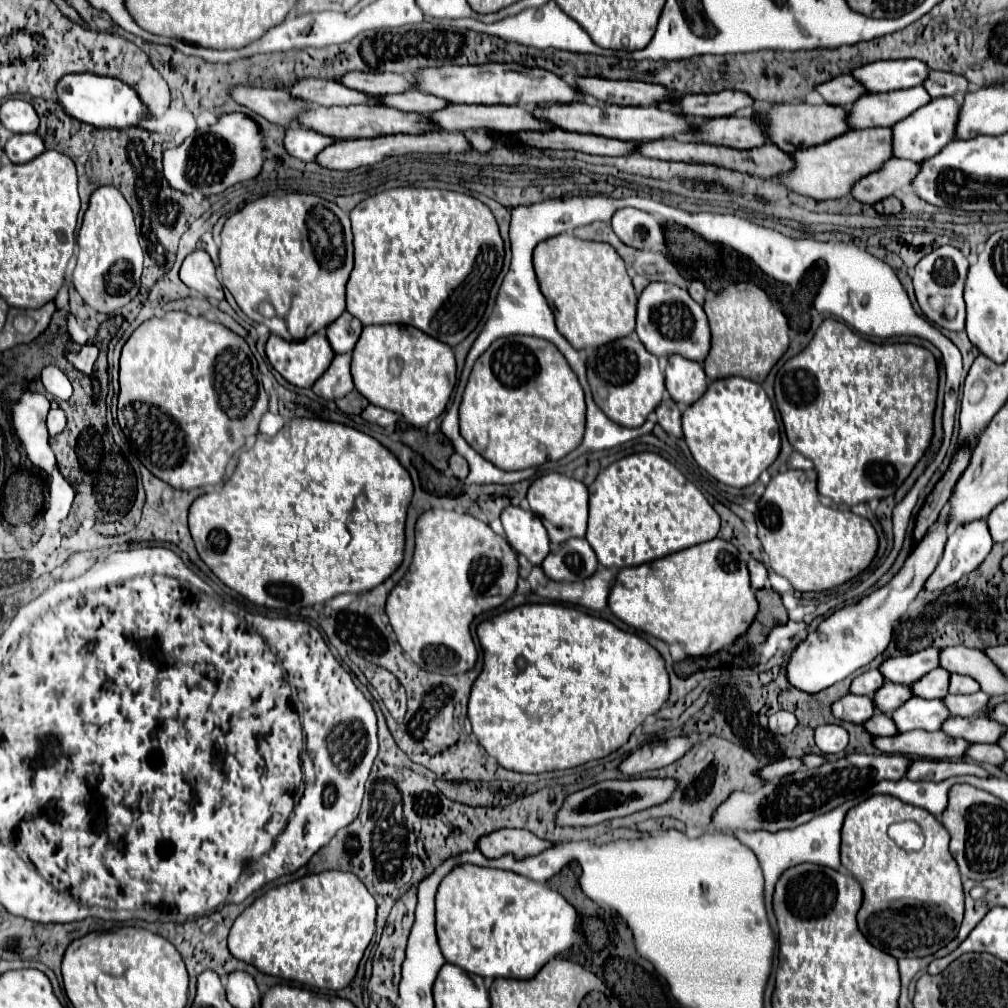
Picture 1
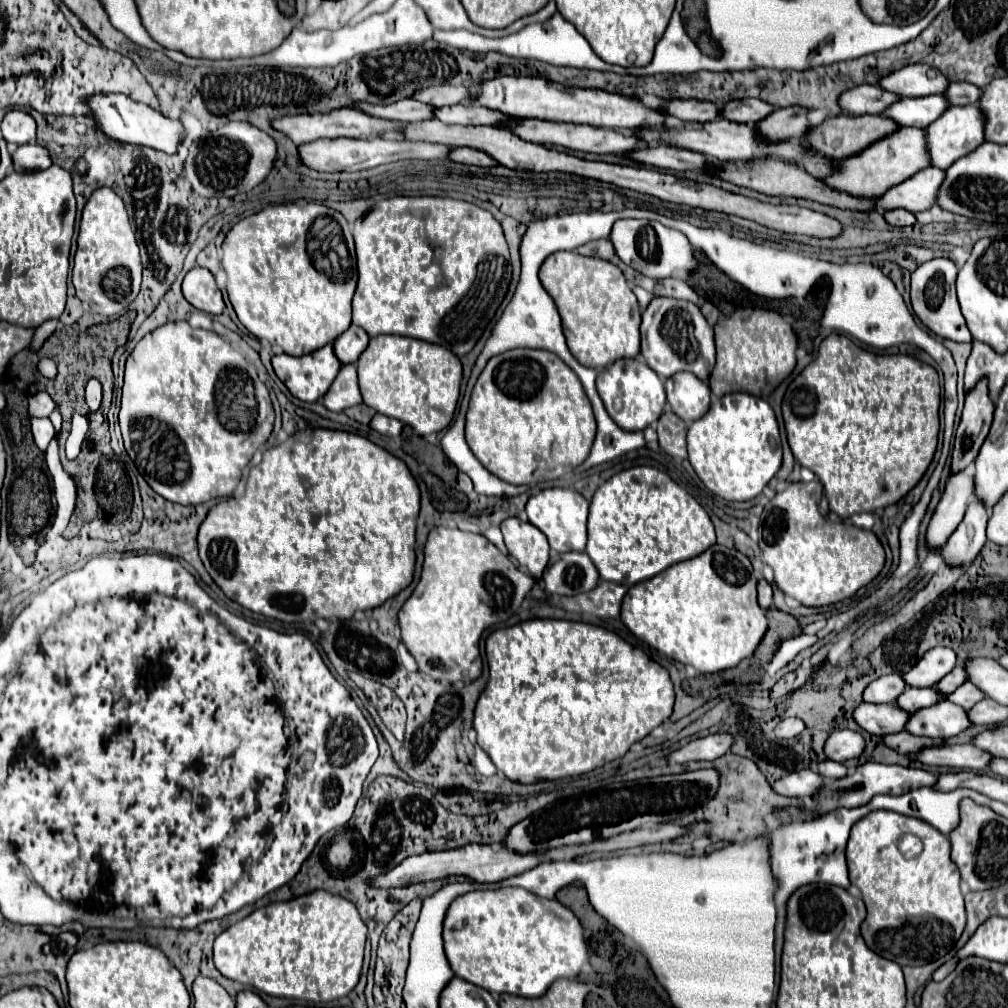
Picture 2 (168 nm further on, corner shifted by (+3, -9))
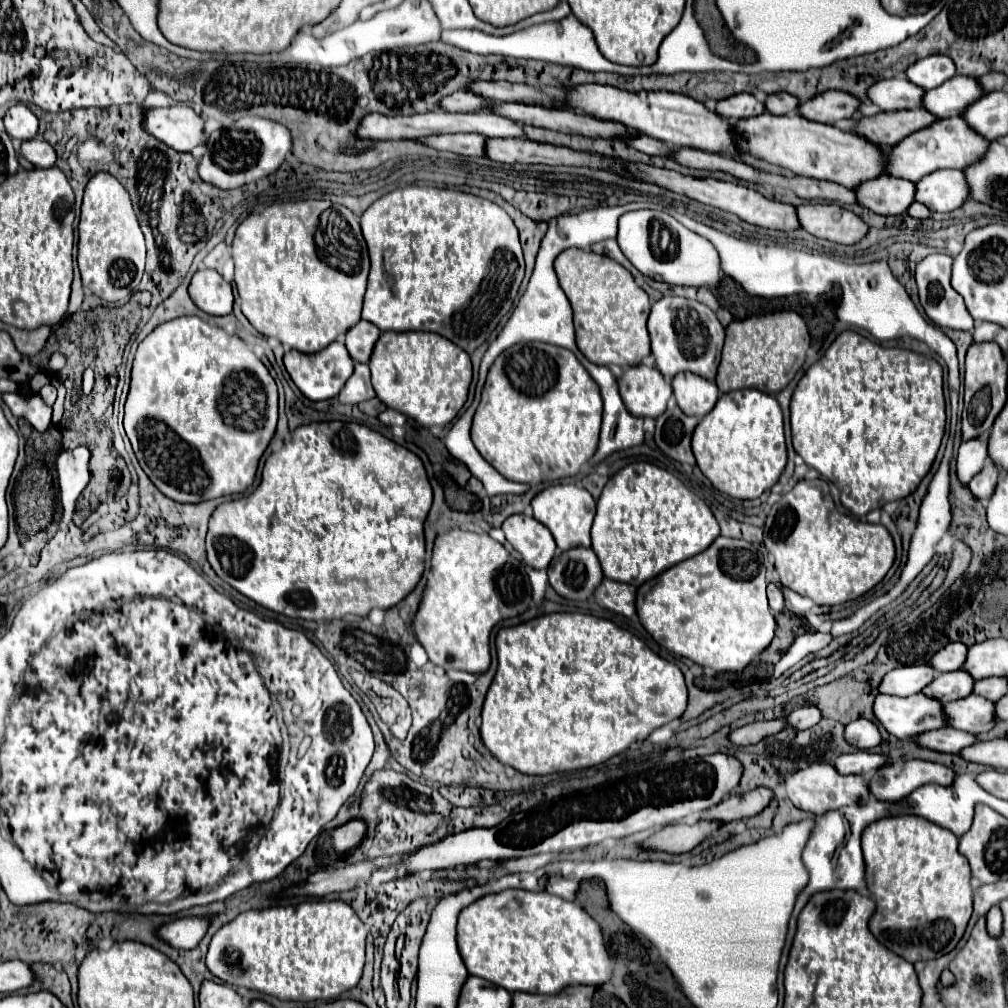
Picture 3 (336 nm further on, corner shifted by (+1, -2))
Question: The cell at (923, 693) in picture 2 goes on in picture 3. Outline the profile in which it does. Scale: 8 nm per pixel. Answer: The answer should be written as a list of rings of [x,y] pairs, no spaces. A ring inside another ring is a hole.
[[[958,669],[952,673],[936,675],[934,683],[930,683],[930,687],[924,687],[922,693],[932,699],[938,699],[940,703],[948,703],[954,699],[968,697],[972,693],[972,683],[974,679],[966,671]]]

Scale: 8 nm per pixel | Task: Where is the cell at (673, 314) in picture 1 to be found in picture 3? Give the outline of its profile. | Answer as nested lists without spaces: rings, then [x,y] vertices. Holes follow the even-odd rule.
[[[664,295],[652,305],[648,333],[652,341],[652,355],[656,357],[656,367],[662,375],[674,377],[680,371],[692,371],[706,379],[716,377],[718,355],[724,345],[724,327],[716,319],[714,311],[704,303],[676,295]]]

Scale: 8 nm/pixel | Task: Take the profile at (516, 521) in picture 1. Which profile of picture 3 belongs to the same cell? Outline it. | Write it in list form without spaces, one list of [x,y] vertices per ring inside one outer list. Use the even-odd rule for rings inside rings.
[[[516,513],[502,523],[502,531],[508,543],[522,555],[522,559],[534,569],[546,569],[556,553],[556,543],[546,525],[534,517]]]

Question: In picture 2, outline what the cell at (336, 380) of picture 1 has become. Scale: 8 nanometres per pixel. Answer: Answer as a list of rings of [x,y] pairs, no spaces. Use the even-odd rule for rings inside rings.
[[[344,364],[342,366],[334,386],[322,398],[322,404],[332,412],[342,412],[350,406],[362,404],[362,394],[360,394],[358,376],[356,376],[356,364]]]

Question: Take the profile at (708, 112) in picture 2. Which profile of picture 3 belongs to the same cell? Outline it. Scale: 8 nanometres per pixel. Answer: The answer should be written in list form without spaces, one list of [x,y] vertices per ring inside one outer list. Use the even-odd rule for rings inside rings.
[[[740,93],[740,95],[732,95],[730,99],[720,99],[716,103],[716,111],[724,119],[736,121],[736,119],[744,119],[744,117],[752,117],[752,115],[764,113],[764,103],[756,101],[748,93]]]

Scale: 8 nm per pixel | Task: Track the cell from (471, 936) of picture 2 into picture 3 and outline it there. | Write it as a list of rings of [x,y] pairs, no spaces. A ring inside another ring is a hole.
[[[506,889],[484,895],[462,909],[458,915],[458,949],[470,975],[482,977],[506,991],[558,993],[566,985],[602,985],[612,975],[612,959],[606,953],[598,923],[574,901],[550,893],[532,893],[524,889]]]

